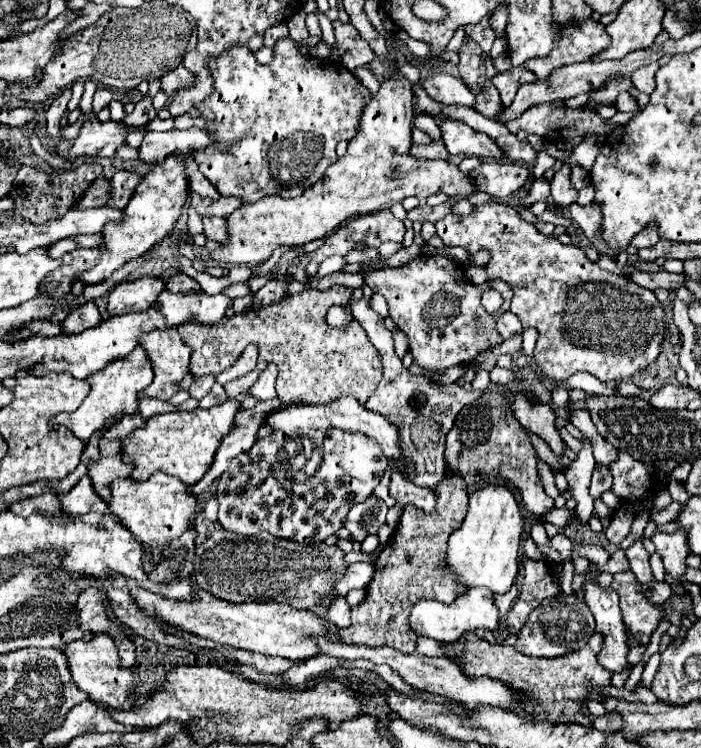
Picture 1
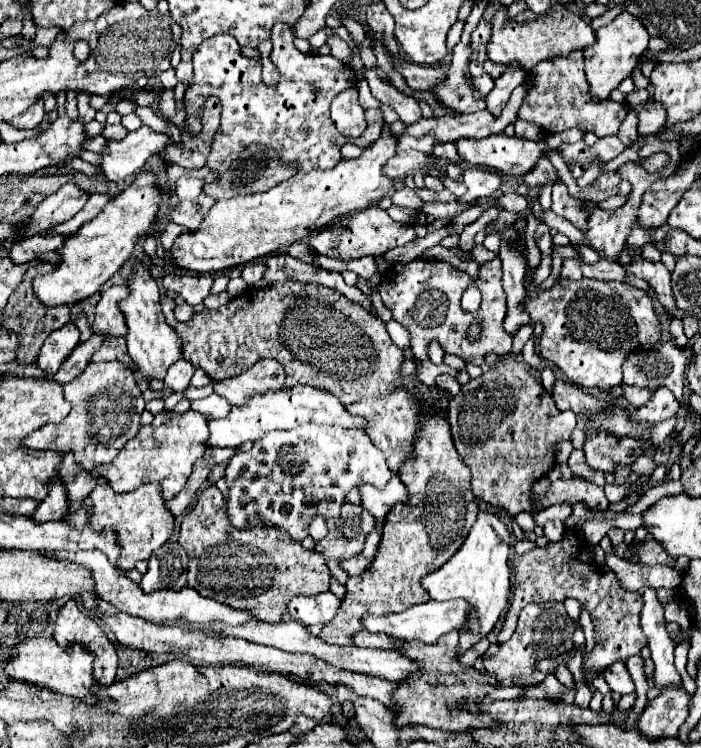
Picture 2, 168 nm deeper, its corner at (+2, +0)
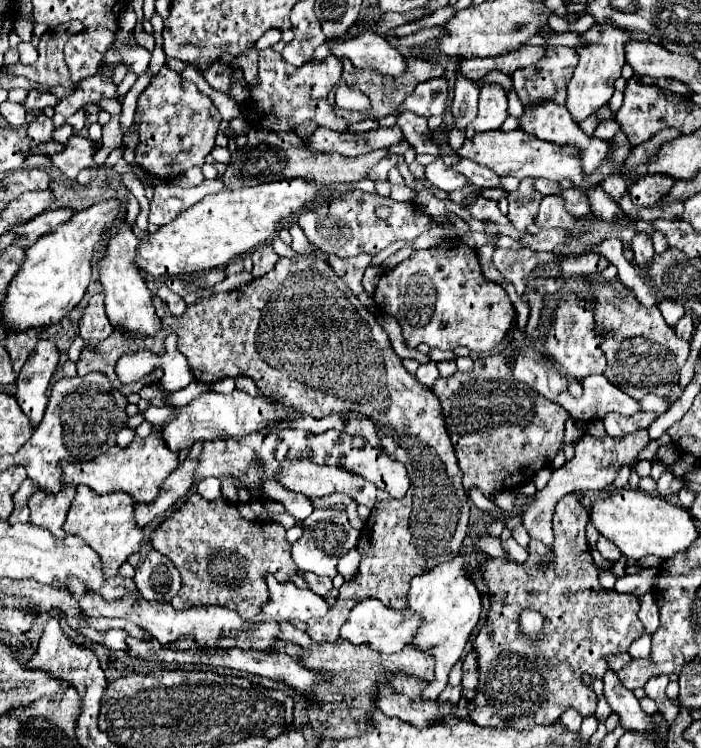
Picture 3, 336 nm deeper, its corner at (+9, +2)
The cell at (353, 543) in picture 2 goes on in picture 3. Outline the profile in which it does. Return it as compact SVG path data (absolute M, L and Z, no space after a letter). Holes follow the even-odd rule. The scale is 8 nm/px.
M321 507L315 509L305 521L303 521L303 535L293 543L293 561L297 565L297 569L301 571L309 571L315 575L325 575L325 577L335 577L337 571L337 563L339 559L357 545L359 539L359 531L355 531L349 525L347 513L339 513L331 507Z

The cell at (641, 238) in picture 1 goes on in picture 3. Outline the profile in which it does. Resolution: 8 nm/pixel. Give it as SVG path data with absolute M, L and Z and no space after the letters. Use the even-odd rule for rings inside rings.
M645 175L643 179L635 181L629 189L629 197L633 205L641 207L653 207L657 201L661 201L673 185L673 179L667 175Z

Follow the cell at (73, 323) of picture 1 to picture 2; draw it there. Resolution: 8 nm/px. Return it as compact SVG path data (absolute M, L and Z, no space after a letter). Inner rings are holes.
M70 321L62 329L50 333L50 337L44 341L42 351L38 355L38 365L42 365L42 369L48 373L58 371L60 363L70 355L70 349L74 349L78 343L80 343L80 331Z

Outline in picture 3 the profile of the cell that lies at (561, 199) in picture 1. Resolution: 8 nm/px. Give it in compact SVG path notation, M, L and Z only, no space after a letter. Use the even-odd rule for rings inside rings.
M549 195L541 199L539 211L535 215L535 223L541 229L549 229L549 227L559 227L559 229L569 229L571 233L581 233L587 229L587 221L585 219L575 219L573 215L569 215L563 207L563 199L559 195Z

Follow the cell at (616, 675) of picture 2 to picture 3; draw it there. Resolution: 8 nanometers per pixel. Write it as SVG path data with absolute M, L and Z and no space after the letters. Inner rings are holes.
M609 669L605 673L603 681L605 681L603 695L605 695L609 707L617 713L619 725L625 731L655 731L651 717L639 707L637 697L619 683L615 671Z

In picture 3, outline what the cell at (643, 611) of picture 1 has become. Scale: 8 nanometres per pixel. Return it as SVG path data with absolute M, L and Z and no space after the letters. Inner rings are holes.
M565 495L553 513L553 533L555 545L553 555L555 561L547 569L539 569L537 563L545 553L529 553L525 563L509 563L505 559L487 559L479 565L479 571L487 583L491 607L487 613L487 621L477 633L473 641L473 649L479 659L479 687L473 697L473 711L469 713L471 721L481 727L503 727L511 725L517 731L531 729L535 725L557 723L557 719L569 707L577 709L581 717L589 717L595 713L597 697L591 687L583 687L583 677L599 679L607 671L607 663L603 655L607 653L623 653L627 647L643 635L643 625L637 617L639 599L635 595L625 595L617 591L607 591L599 585L599 573L591 557L591 549L587 545L585 527L589 523L589 513L579 501L577 495ZM523 609L543 611L543 619L547 619L543 631L535 639L523 639L519 635L519 615Z

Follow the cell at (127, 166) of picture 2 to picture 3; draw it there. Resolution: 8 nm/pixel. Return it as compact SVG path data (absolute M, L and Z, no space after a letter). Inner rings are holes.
M71 135L63 147L61 153L47 155L51 165L57 167L65 177L75 179L81 169L87 169L93 163L95 155L95 145L93 141L81 137L81 135Z

